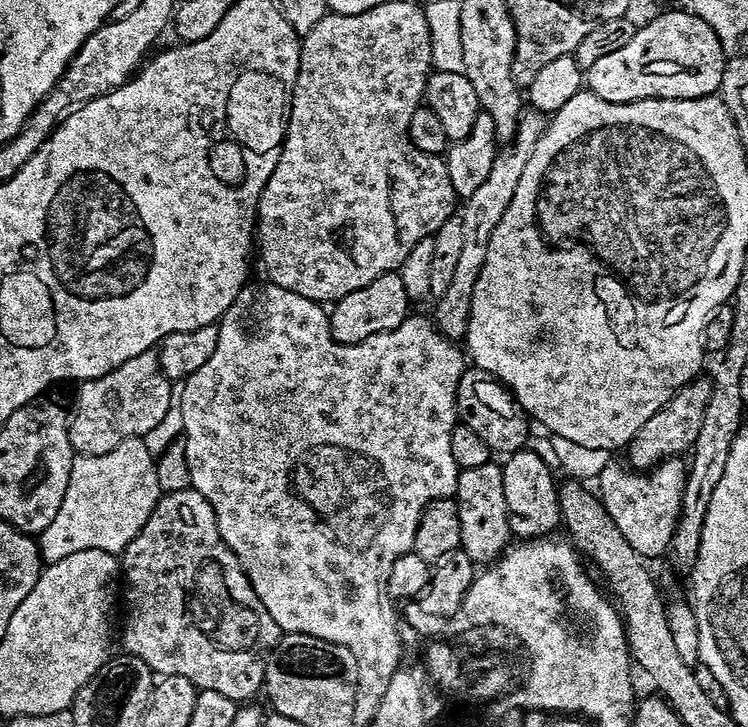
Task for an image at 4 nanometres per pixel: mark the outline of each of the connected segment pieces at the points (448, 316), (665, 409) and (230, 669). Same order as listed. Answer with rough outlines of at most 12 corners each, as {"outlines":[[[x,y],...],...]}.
{"outlines":[[[521,111],[512,149],[486,182],[463,197],[462,251],[434,323],[467,337],[470,302],[522,170],[538,146],[545,113]],[[712,381],[678,389],[626,445],[647,470],[691,453]],[[196,489],[122,553],[124,648],[248,702],[280,627]]]}

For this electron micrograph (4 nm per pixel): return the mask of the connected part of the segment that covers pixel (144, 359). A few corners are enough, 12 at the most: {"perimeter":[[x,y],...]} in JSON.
{"perimeter":[[152,350],[83,381],[73,449],[143,438],[174,403]]}

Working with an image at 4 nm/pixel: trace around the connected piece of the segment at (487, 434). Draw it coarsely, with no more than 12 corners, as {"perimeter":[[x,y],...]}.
{"perimeter":[[465,367],[459,423],[493,454],[521,451],[529,417],[494,374]]}

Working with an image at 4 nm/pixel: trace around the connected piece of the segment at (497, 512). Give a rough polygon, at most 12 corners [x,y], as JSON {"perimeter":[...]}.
{"perimeter":[[503,467],[456,477],[460,548],[487,566],[513,539]]}

